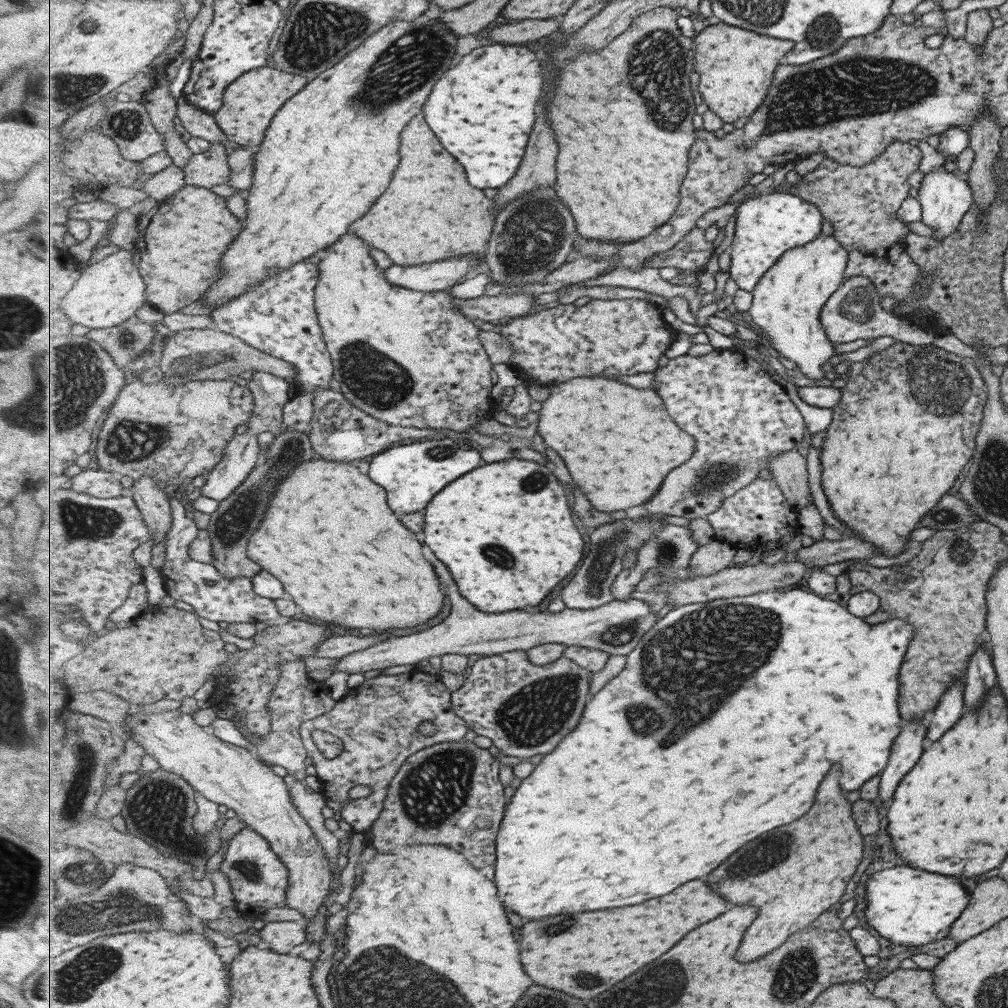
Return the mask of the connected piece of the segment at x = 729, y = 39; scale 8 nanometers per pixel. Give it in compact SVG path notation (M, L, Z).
M721 21L708 26L695 38L697 49L697 72L701 75L700 92L725 124L732 124L740 118L750 118L762 106L775 83L779 66L788 60L790 52L796 48L793 40L779 39L766 36L742 27Z

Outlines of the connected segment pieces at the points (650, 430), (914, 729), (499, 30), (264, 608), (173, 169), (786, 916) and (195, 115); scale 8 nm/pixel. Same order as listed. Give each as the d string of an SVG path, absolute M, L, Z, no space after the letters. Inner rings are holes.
M580 378L556 386L550 400L544 402L544 408L540 410L540 434L550 448L564 456L574 480L590 496L594 506L604 512L628 510L632 506L646 504L662 488L666 476L688 462L696 452L696 438L682 430L682 426L670 416L656 390L640 390L610 378Z
M910 720L908 726L902 726L900 734L896 736L892 750L890 750L890 760L884 772L880 774L880 798L886 802L892 798L898 782L910 772L910 768L918 762L922 756L922 742L926 736L926 726L922 726L922 721Z
M562 18L554 19L526 19L518 23L502 25L491 30L490 37L493 43L510 43L522 45L522 42L540 40L544 36L554 34L562 27Z
M170 497L170 506L174 514L174 526L172 532L168 532L168 542L165 542L166 558L162 573L172 597L191 604L200 616L214 622L280 623L286 620L278 608L277 600L260 596L255 589L254 576L226 576L215 564L194 560L190 553L191 544L198 538L201 529L194 519L188 518L180 500Z
M173 164L151 179L145 179L140 186L161 203L169 200L186 185L188 185L188 181L185 170L181 166Z
M834 763L820 783L815 802L804 820L756 838L752 844L746 844L742 852L736 852L728 864L708 876L712 888L716 888L716 892L720 888L720 894L728 896L728 900L762 908L760 918L744 938L740 960L754 962L774 952L786 944L792 934L808 928L814 918L836 904L846 892L846 884L862 860L864 840L838 782L840 766Z
M186 96L180 97L179 120L194 137L202 137L210 142L224 142L228 138L219 125L216 114L192 104Z

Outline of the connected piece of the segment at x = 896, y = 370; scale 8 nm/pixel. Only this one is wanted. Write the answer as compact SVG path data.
M902 341L878 351L876 355L872 355L865 361L845 364L842 367L842 376L846 380L844 388L839 389L842 391L842 400L838 401L833 408L834 418L825 430L825 439L820 450L822 488L824 488L824 494L828 496L832 510L842 522L846 522L854 532L858 532L864 542L870 542L878 546L882 552L886 552L886 556L896 556L908 544L910 532L918 528L920 518L938 504L940 496L944 496L954 486L958 474L971 459L983 417L983 408L987 401L987 386L977 366L970 358L950 353L933 344L916 346Z

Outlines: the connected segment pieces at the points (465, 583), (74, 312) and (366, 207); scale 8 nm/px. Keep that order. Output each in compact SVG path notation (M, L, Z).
M511 458L485 464L488 466L462 476L432 500L428 506L426 542L434 548L438 558L450 566L462 594L484 612L510 612L526 606L543 606L554 588L576 572L584 560L586 542L574 522L568 492L558 476L538 462Z
M118 252L80 271L66 272L64 311L73 320L79 333L92 329L108 329L130 320L148 301L148 284L141 266L136 268L134 252Z
M430 12L424 13L419 19L413 21L395 20L386 28L380 29L374 36L371 36L362 46L359 46L350 52L336 68L324 72L320 78L312 80L308 84L308 88L304 88L304 92L300 92L300 96L294 96L288 104L285 104L276 115L275 122L268 129L267 138L261 145L261 149L257 154L257 171L255 174L255 183L249 190L246 198L247 206L250 208L250 216L248 216L248 228L244 229L244 236L236 239L236 244L232 246L232 252L224 258L224 264L228 268L228 274L220 280L220 284L216 284L216 288L212 288L214 292L208 292L208 296L202 297L202 304L210 306L213 312L222 308L224 304L228 304L230 300L246 294L248 290L256 288L258 284L266 282L268 278L274 278L286 270L290 270L292 266L306 261L316 252L325 250L325 248L335 245L344 235L348 234L350 226L360 220L362 216L366 216L370 212L370 208L376 204L376 200L390 188L392 180L394 180L394 172L400 166L400 144L402 144L402 134L404 130L410 126L410 122L424 110L424 104L428 102L430 94L434 92L434 86L444 78L444 74L452 68L454 58L459 54L459 36L447 27L447 24L440 19L440 14L432 15Z

